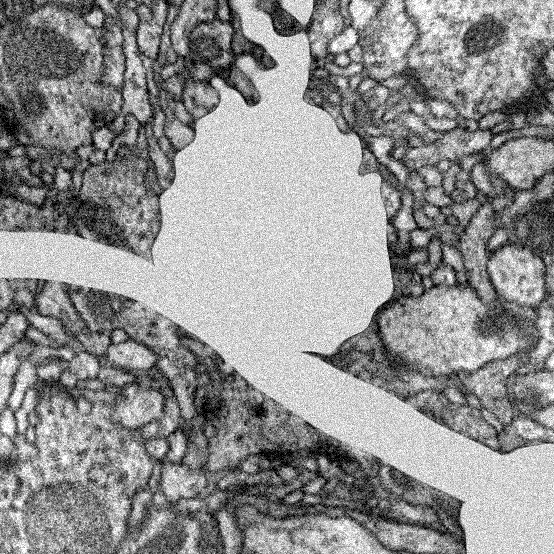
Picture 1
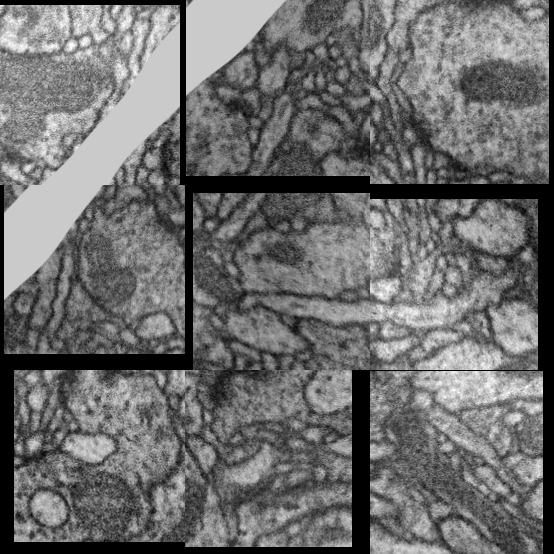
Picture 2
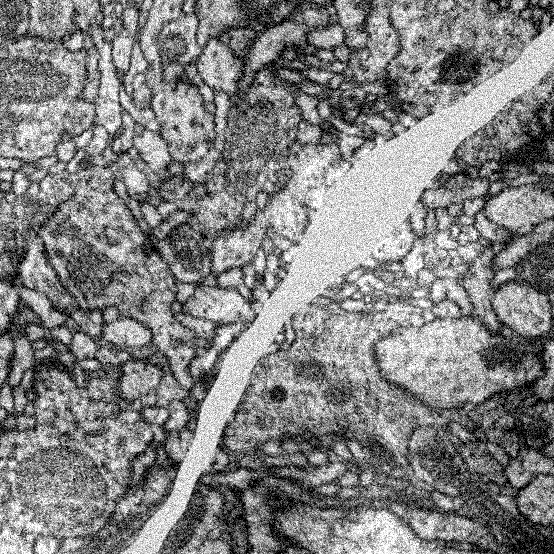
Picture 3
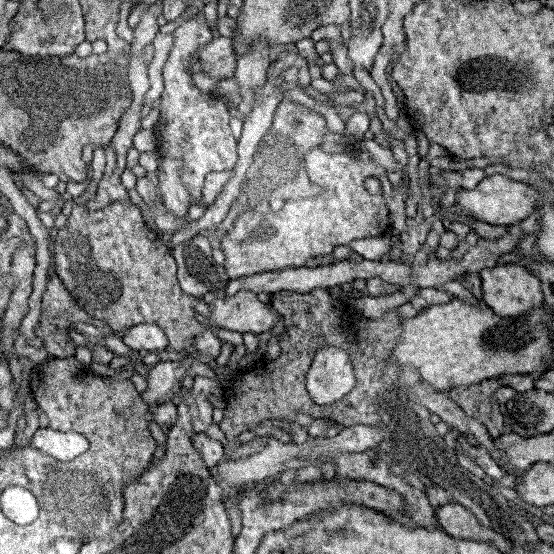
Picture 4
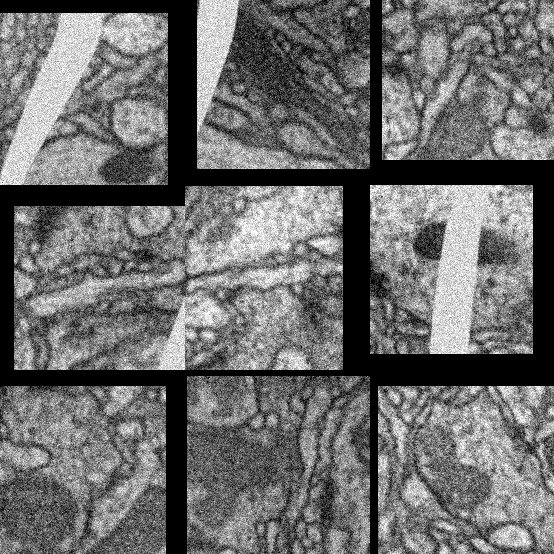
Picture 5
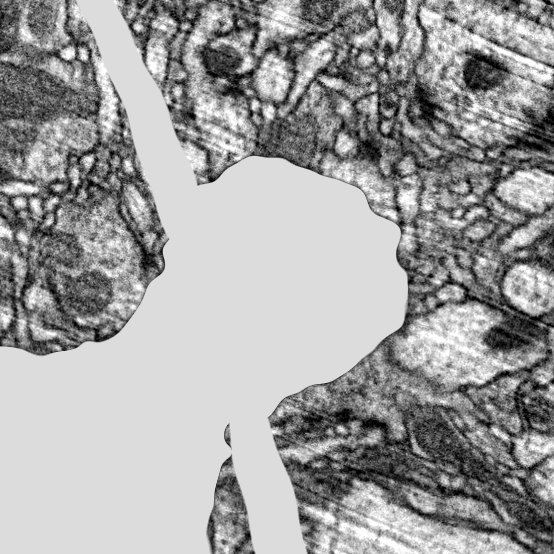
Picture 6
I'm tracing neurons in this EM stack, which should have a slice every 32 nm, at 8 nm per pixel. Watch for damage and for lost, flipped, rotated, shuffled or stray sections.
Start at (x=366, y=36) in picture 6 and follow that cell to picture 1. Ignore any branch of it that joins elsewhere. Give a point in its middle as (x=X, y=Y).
(x=348, y=40)

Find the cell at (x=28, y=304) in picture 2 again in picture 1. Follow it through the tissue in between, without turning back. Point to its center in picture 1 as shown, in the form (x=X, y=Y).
(x=1, y=297)

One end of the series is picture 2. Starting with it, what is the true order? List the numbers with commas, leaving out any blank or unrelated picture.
2, 4, 5, 6, 3, 1

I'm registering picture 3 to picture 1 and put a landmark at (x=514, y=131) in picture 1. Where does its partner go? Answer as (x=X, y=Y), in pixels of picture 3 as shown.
(x=511, y=180)

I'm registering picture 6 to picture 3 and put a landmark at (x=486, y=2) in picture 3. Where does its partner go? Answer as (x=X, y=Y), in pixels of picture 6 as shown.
(x=505, y=8)

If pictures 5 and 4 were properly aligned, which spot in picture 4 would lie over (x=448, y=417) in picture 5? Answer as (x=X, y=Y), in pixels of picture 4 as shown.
(x=87, y=219)

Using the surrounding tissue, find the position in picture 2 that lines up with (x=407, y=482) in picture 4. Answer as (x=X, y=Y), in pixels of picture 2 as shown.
(x=406, y=493)

